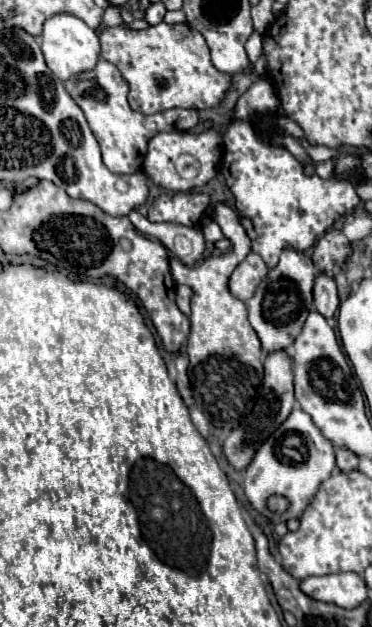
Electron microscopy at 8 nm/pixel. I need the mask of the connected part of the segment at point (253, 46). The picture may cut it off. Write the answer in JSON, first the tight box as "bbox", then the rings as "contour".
{"bbox":[246,33,262,63],"contour":[[[252,33],[250,39],[246,41],[246,53],[248,53],[250,63],[256,63],[256,59],[262,53],[262,41],[258,41],[258,33]]]}

